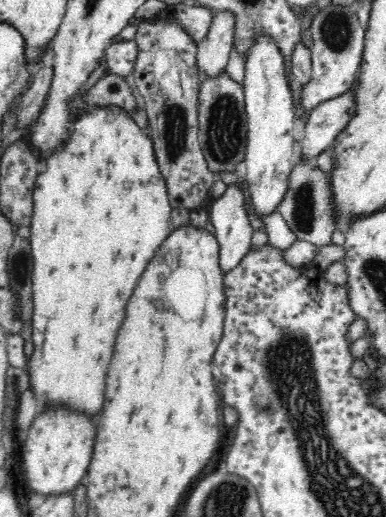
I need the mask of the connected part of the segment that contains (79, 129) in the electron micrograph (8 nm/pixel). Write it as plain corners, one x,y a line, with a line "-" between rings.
97,105
94,111
82,113
76,117
76,121
68,125
68,137
56,145
52,153
42,156
42,169
36,177
35,188
33,191
33,212
30,223
30,243
32,248
32,291
34,291
34,311
32,315
32,343
34,351
30,357
30,384
36,392
36,396
43,405
66,404
72,408
78,408
95,416
100,413
101,405
104,403
105,389
107,388
107,375
110,359
114,353
114,343
116,343
116,333
124,321
124,307
126,301
132,293
132,289
138,283
140,273
152,259
154,251
159,248
170,233
172,215
171,199
157,161
154,142
150,133
140,128
134,119
130,117
130,111
119,105

